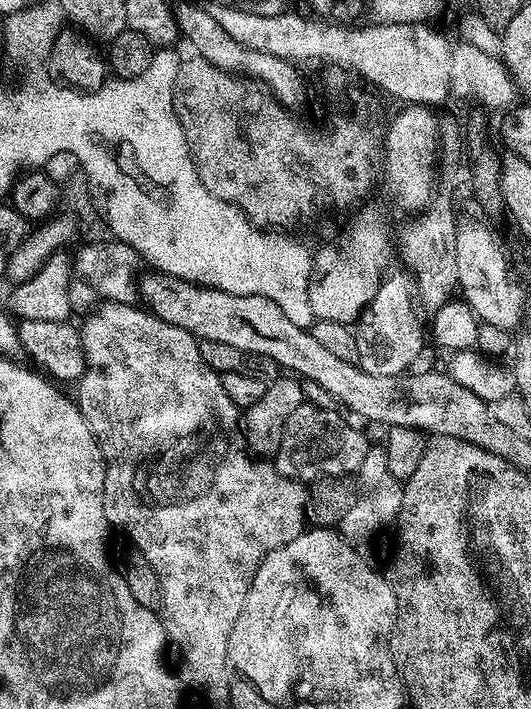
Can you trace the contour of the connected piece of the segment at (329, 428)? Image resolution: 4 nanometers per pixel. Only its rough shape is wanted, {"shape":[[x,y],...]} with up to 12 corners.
{"shape":[[307,402],[286,418],[278,474],[359,473],[370,441]]}

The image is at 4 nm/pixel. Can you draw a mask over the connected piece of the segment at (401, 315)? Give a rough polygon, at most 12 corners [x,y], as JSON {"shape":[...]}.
{"shape":[[409,277],[381,280],[354,324],[366,374],[407,373],[426,344]]}

